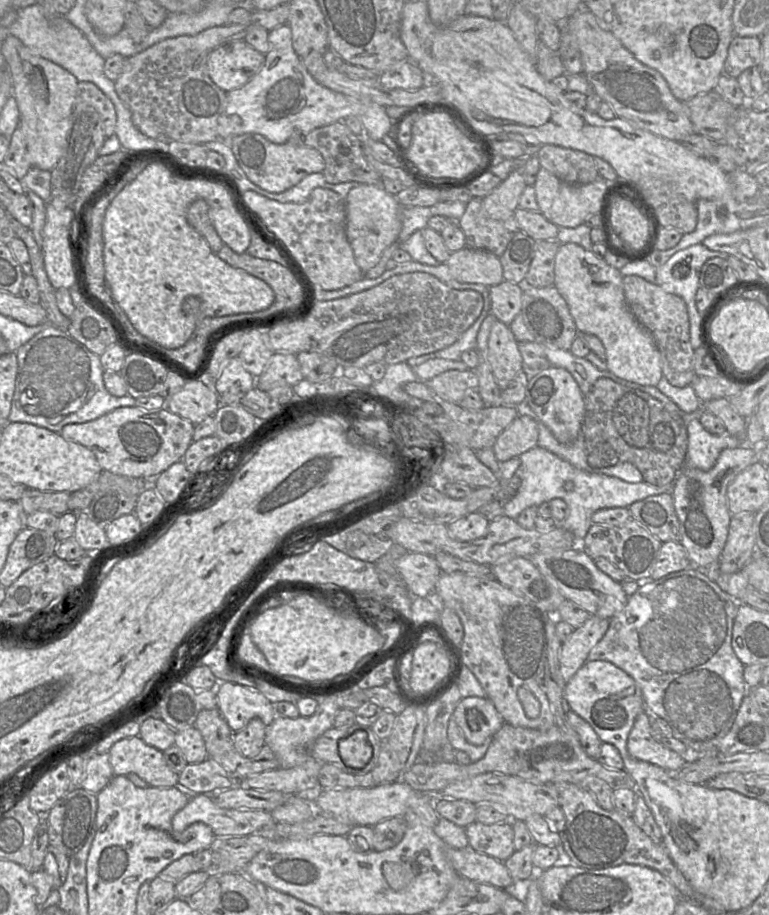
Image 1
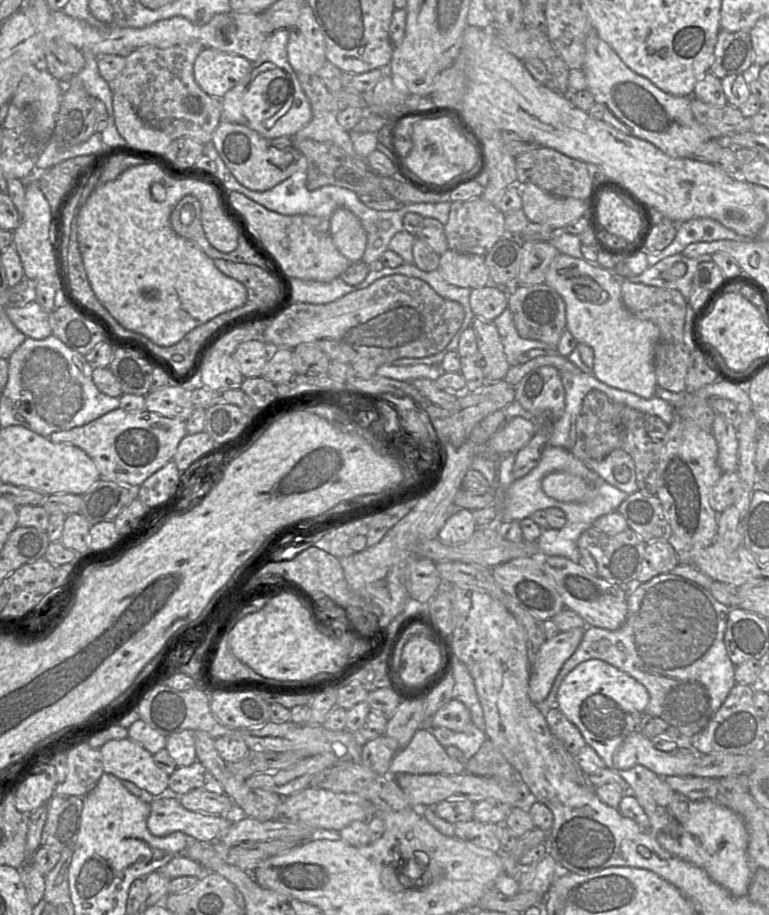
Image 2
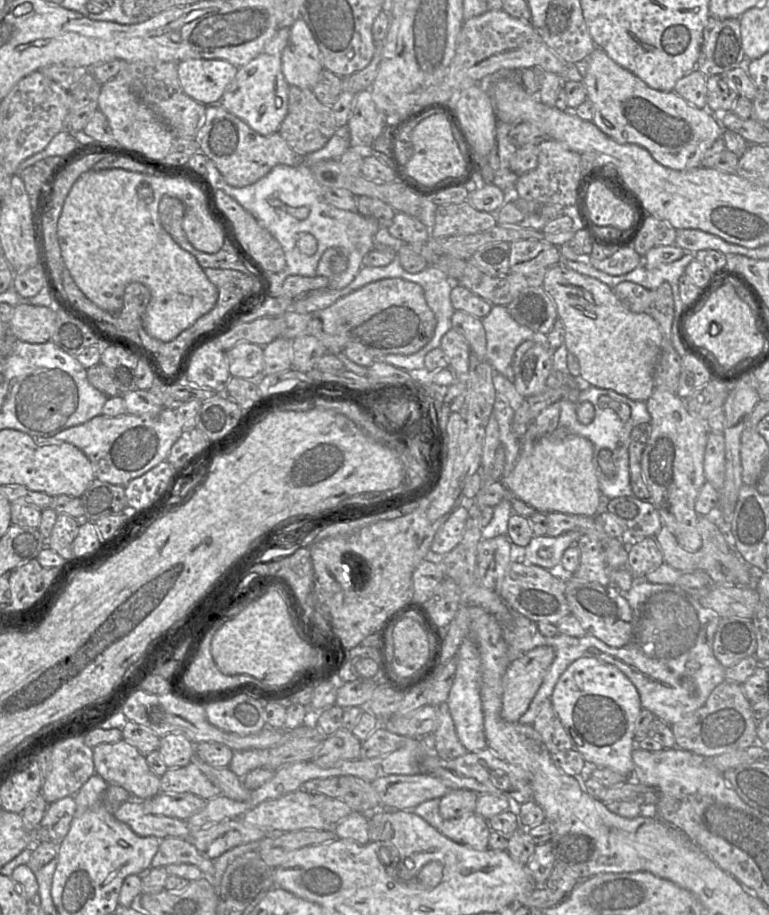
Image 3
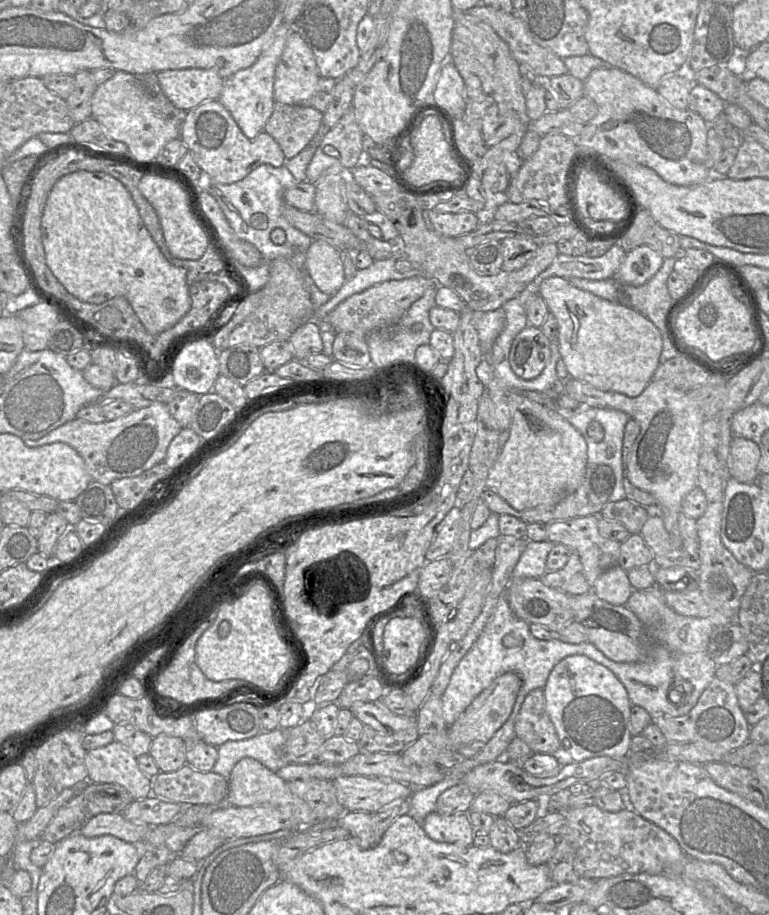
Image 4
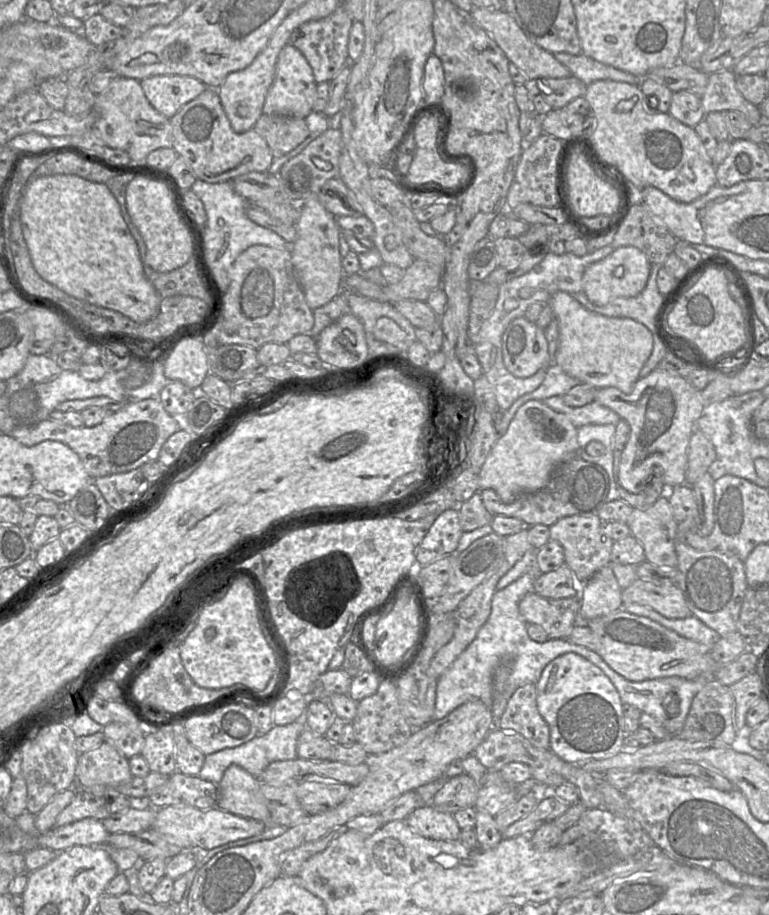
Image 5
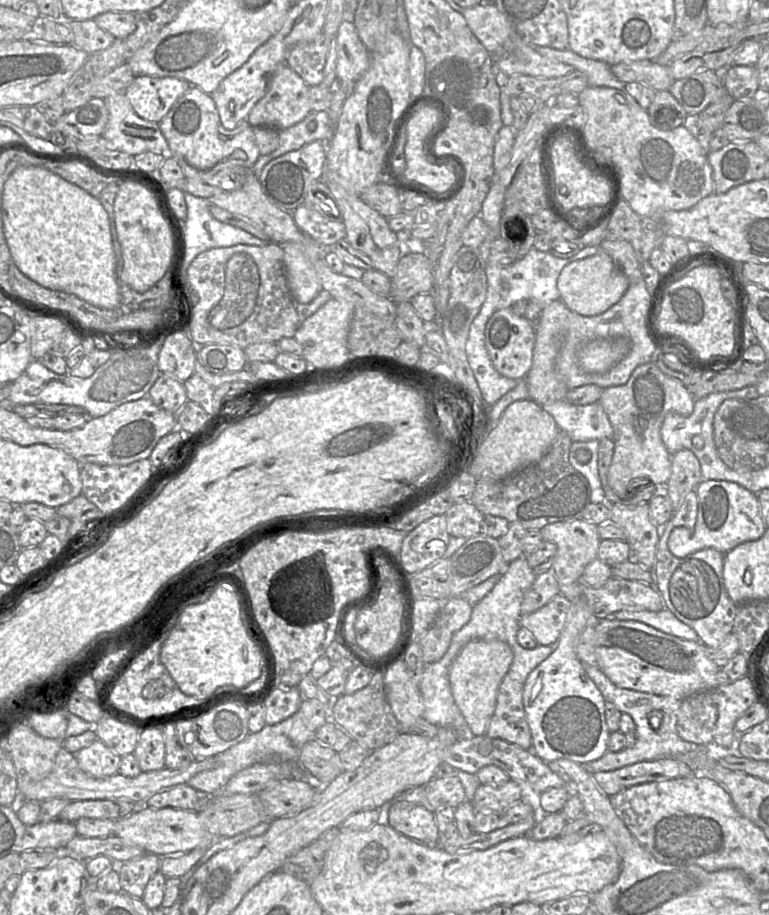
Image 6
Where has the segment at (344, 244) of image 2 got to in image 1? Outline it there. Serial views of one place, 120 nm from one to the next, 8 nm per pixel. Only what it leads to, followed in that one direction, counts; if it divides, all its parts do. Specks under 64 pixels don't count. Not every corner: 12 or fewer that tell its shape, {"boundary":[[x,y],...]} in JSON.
{"boundary":[[380,185],[345,197],[346,235],[363,274],[398,241],[401,209]]}

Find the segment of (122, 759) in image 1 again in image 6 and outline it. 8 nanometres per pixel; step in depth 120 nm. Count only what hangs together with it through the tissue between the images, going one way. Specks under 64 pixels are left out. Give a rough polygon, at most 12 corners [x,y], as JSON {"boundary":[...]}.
{"boundary":[[99,739],[73,754],[95,778],[119,771],[121,756]]}

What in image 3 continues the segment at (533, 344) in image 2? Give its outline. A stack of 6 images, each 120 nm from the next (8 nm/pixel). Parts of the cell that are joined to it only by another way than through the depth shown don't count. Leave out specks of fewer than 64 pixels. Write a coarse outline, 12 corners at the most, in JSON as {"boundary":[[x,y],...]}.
{"boundary":[[506,306],[481,319],[486,360],[514,382],[512,360],[524,341],[548,346],[546,334],[516,322]]}

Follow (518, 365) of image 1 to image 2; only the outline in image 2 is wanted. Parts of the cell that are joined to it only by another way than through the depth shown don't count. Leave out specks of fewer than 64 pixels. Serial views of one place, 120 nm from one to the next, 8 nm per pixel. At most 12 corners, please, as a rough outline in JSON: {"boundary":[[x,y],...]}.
{"boundary":[[475,316],[486,382],[503,380],[507,361],[496,326]]}

